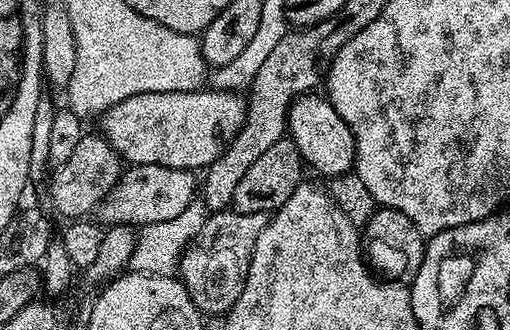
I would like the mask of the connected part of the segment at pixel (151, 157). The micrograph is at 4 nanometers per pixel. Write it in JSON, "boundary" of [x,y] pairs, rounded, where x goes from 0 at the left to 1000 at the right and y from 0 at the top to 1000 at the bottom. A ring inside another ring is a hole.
{"boundary":[[[404,276],[292,279],[243,297],[233,315],[222,315],[210,339],[198,342],[196,409],[249,500],[304,497],[331,509],[402,515],[416,491],[424,491],[424,479],[431,479],[435,458],[455,430],[455,418],[482,367],[482,303],[467,279]]]}

